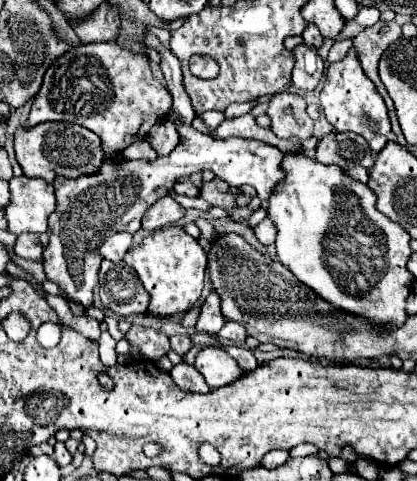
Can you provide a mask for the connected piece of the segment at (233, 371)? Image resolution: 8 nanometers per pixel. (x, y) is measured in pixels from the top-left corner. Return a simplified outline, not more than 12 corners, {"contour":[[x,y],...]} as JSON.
{"contour":[[204,347],[194,367],[212,389],[228,385],[242,369],[226,351]]}

